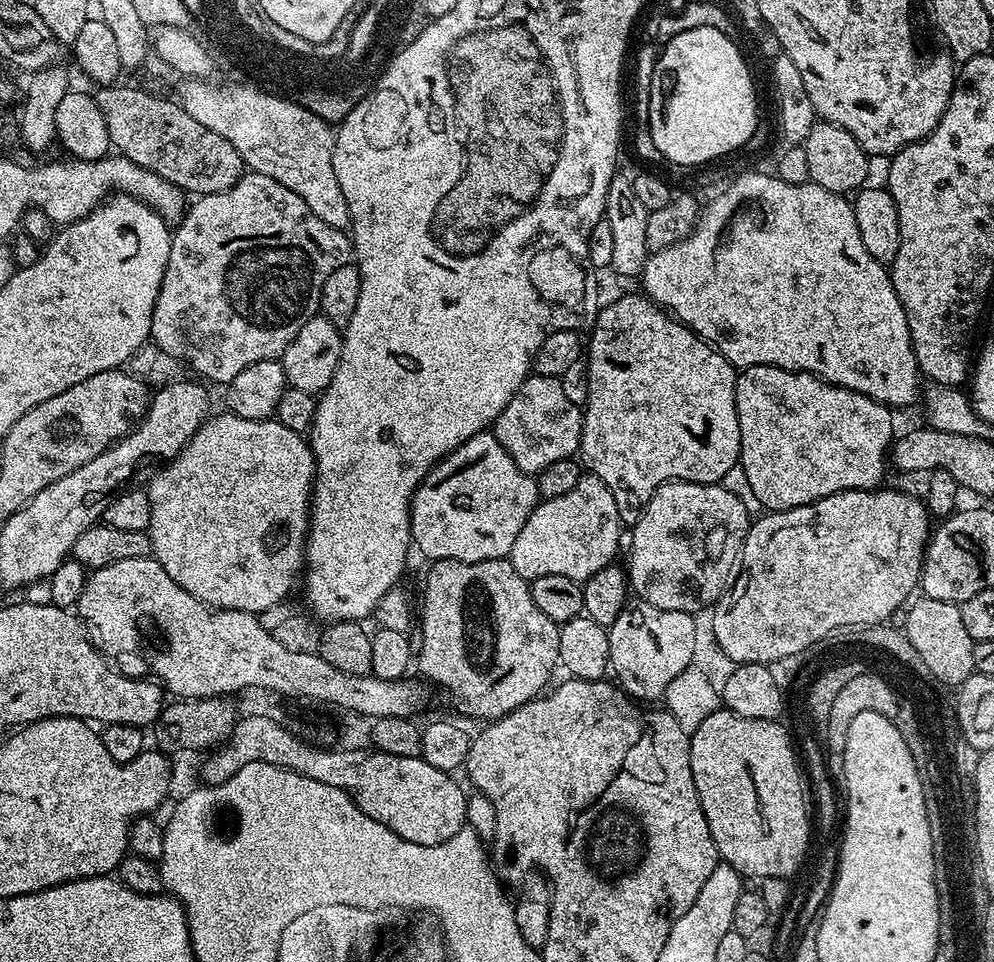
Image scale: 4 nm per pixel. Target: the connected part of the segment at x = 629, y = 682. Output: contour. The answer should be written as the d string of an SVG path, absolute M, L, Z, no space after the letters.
M632 602L624 607L622 614L618 614L618 618L614 618L612 625L607 628L610 672L615 683L624 689L624 693L637 702L659 701L666 686L674 682L674 678L678 678L682 670L693 667L692 655L696 652L696 619L697 617L690 612L662 610L658 606L650 606L643 602Z

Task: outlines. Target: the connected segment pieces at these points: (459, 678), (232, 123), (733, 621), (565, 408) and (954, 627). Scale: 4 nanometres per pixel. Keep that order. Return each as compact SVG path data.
M511 559L483 560L482 562L458 562L457 560L434 560L427 565L428 577L424 580L424 613L418 616L418 632L420 628L420 644L418 640L418 668L419 675L429 685L437 684L445 688L453 696L452 704L464 716L473 716L479 722L491 722L513 712L518 706L522 706L527 700L537 699L545 691L544 683L552 676L552 671L558 668L560 658L560 629L561 625L554 623L538 606L534 606L532 589L529 581L523 580L514 570Z
M188 78L183 81L184 85L180 88L178 103L186 110L186 114L190 114L190 118L198 118L198 122L202 122L202 126L206 126L206 130L214 130L214 134L222 134L222 138L226 138L226 142L230 142L230 146L234 146L234 150L238 150L238 154L244 159L245 165L251 171L266 174L270 178L274 178L274 182L282 182L282 186L294 190L294 194L298 194L298 198L302 198L306 202L306 206L310 206L310 210L314 210L314 214L318 214L318 218L322 218L322 222L341 230L347 229L350 224L350 210L346 206L346 197L342 194L342 186L338 186L338 178L334 178L334 146L336 141L333 125L327 120L316 117L314 113L304 109L302 105L284 100L282 97L272 96L263 87L254 86L256 88L251 88L248 84L232 84L229 88L219 88L218 85L211 84L210 81L211 79L208 78Z
M889 486L881 487L879 490L869 490L867 488L859 488L858 490L846 490L845 492L839 492L838 494L830 494L826 498L822 498L821 500L815 500L813 504L807 504L806 506L798 506L797 508L791 508L790 510L786 510L785 512L770 512L765 511L764 516L760 516L751 521L748 525L748 533L746 534L746 538L744 539L744 547L740 549L740 558L738 561L739 568L735 573L734 579L731 581L730 587L726 592L726 600L728 596L728 605L725 606L724 609L720 609L720 606L713 607L711 609L712 612L712 636L716 639L716 644L718 647L724 651L724 656L728 660L732 660L731 663L733 665L737 664L772 664L774 662L778 662L780 659L786 658L796 658L796 655L799 652L804 652L811 649L814 645L816 645L819 640L826 639L827 636L831 635L834 632L839 631L840 628L847 628L851 630L863 629L865 626L871 625L883 625L885 621L888 620L887 616L892 616L896 611L899 610L900 607L903 609L905 607L906 601L913 595L912 591L917 591L918 585L920 583L920 572L924 569L924 554L928 547L928 541L930 539L930 524L928 528L928 520L930 521L930 513L928 509L925 507L923 503L918 499L915 500L912 496L907 496L904 492L895 492L894 489L888 488Z
M529 375L522 386L506 402L506 410L498 414L494 435L502 442L502 450L514 458L518 470L535 474L546 470L553 462L573 459L580 450L582 408L568 397L561 381L555 376Z
M924 596L919 599L911 601L912 609L910 604L902 631L908 637L910 646L918 650L918 658L922 658L937 685L940 683L959 686L972 676L976 649L976 644L962 622L962 610L959 604L942 602L938 598Z

